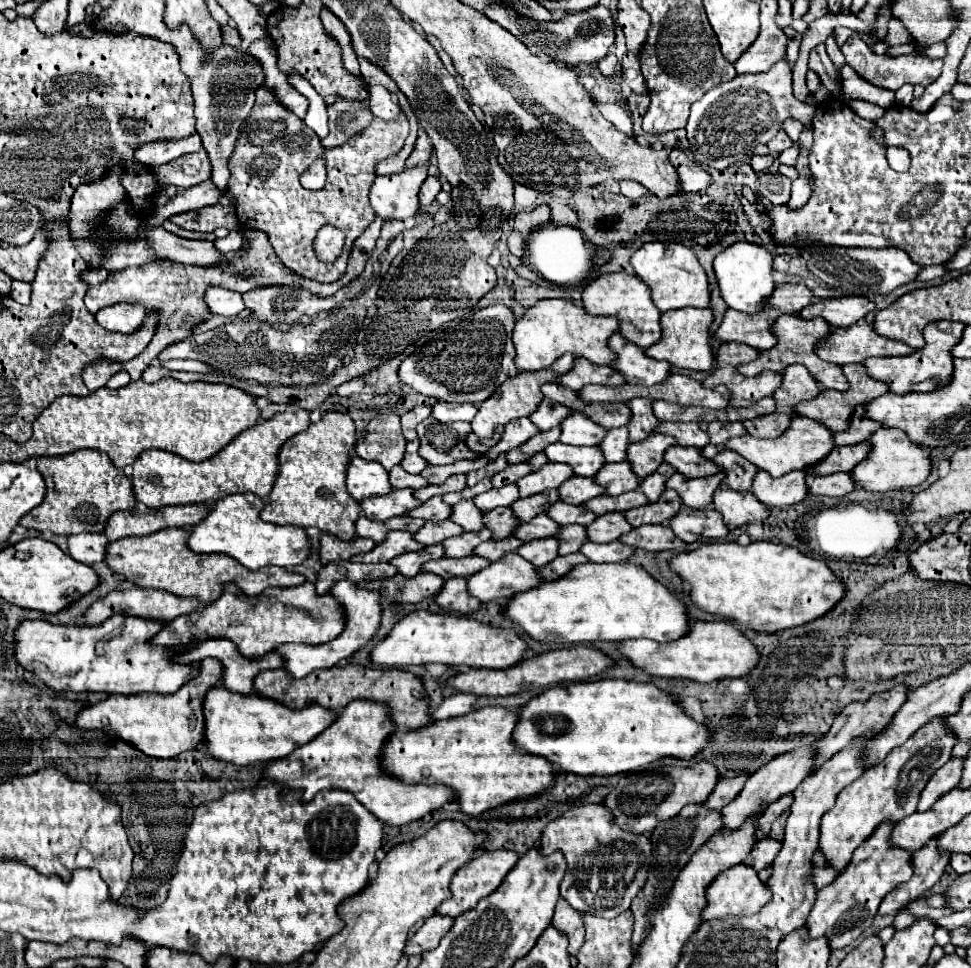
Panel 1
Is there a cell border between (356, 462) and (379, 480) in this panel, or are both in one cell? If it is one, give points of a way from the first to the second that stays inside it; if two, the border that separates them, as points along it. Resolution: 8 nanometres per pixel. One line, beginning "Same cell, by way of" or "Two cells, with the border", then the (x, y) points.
Same cell, by way of (364, 471), (371, 480)

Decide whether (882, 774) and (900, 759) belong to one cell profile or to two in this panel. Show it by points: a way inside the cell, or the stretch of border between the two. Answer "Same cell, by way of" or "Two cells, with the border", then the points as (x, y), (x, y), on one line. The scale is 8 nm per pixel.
Same cell, by way of (878, 776), (884, 783)

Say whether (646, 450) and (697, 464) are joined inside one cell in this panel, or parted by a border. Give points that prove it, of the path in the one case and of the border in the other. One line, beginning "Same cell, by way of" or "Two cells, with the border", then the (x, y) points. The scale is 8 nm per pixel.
Two cells, with the border (664, 461), (664, 454), (667, 452), (667, 449), (676, 444)

